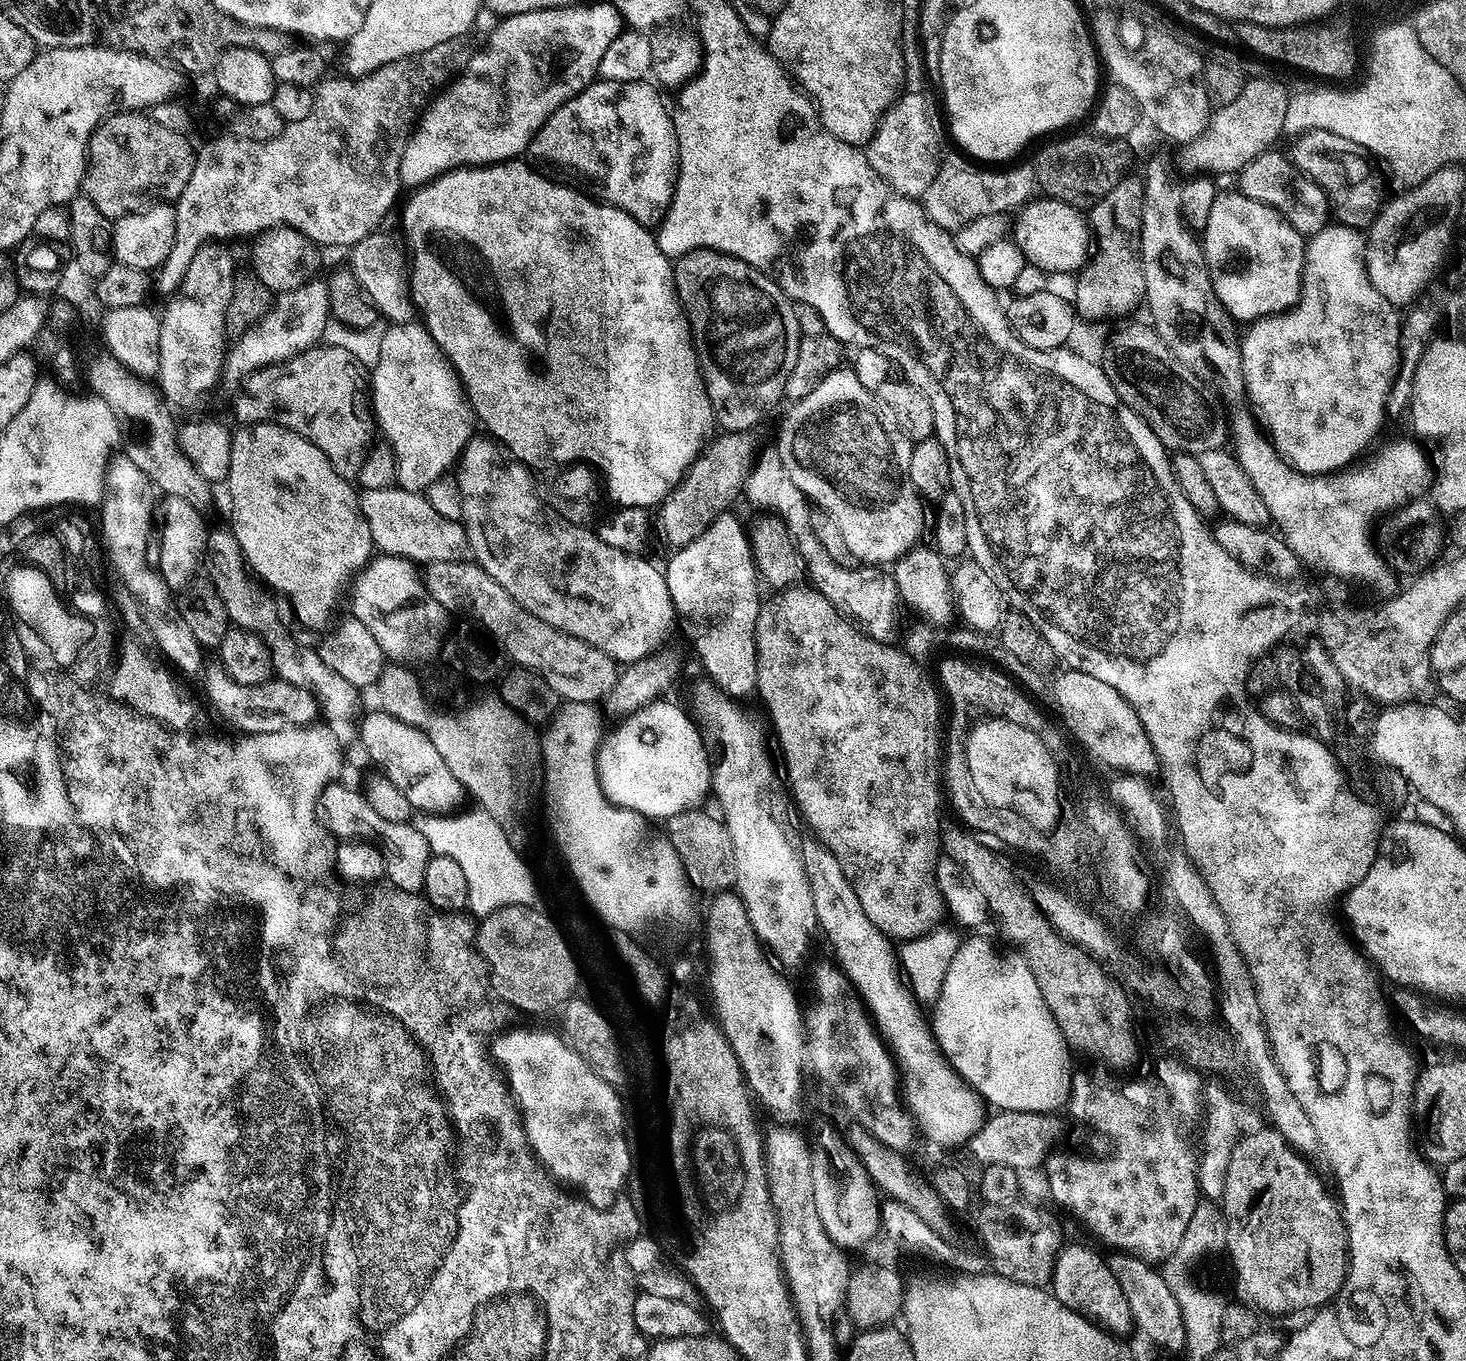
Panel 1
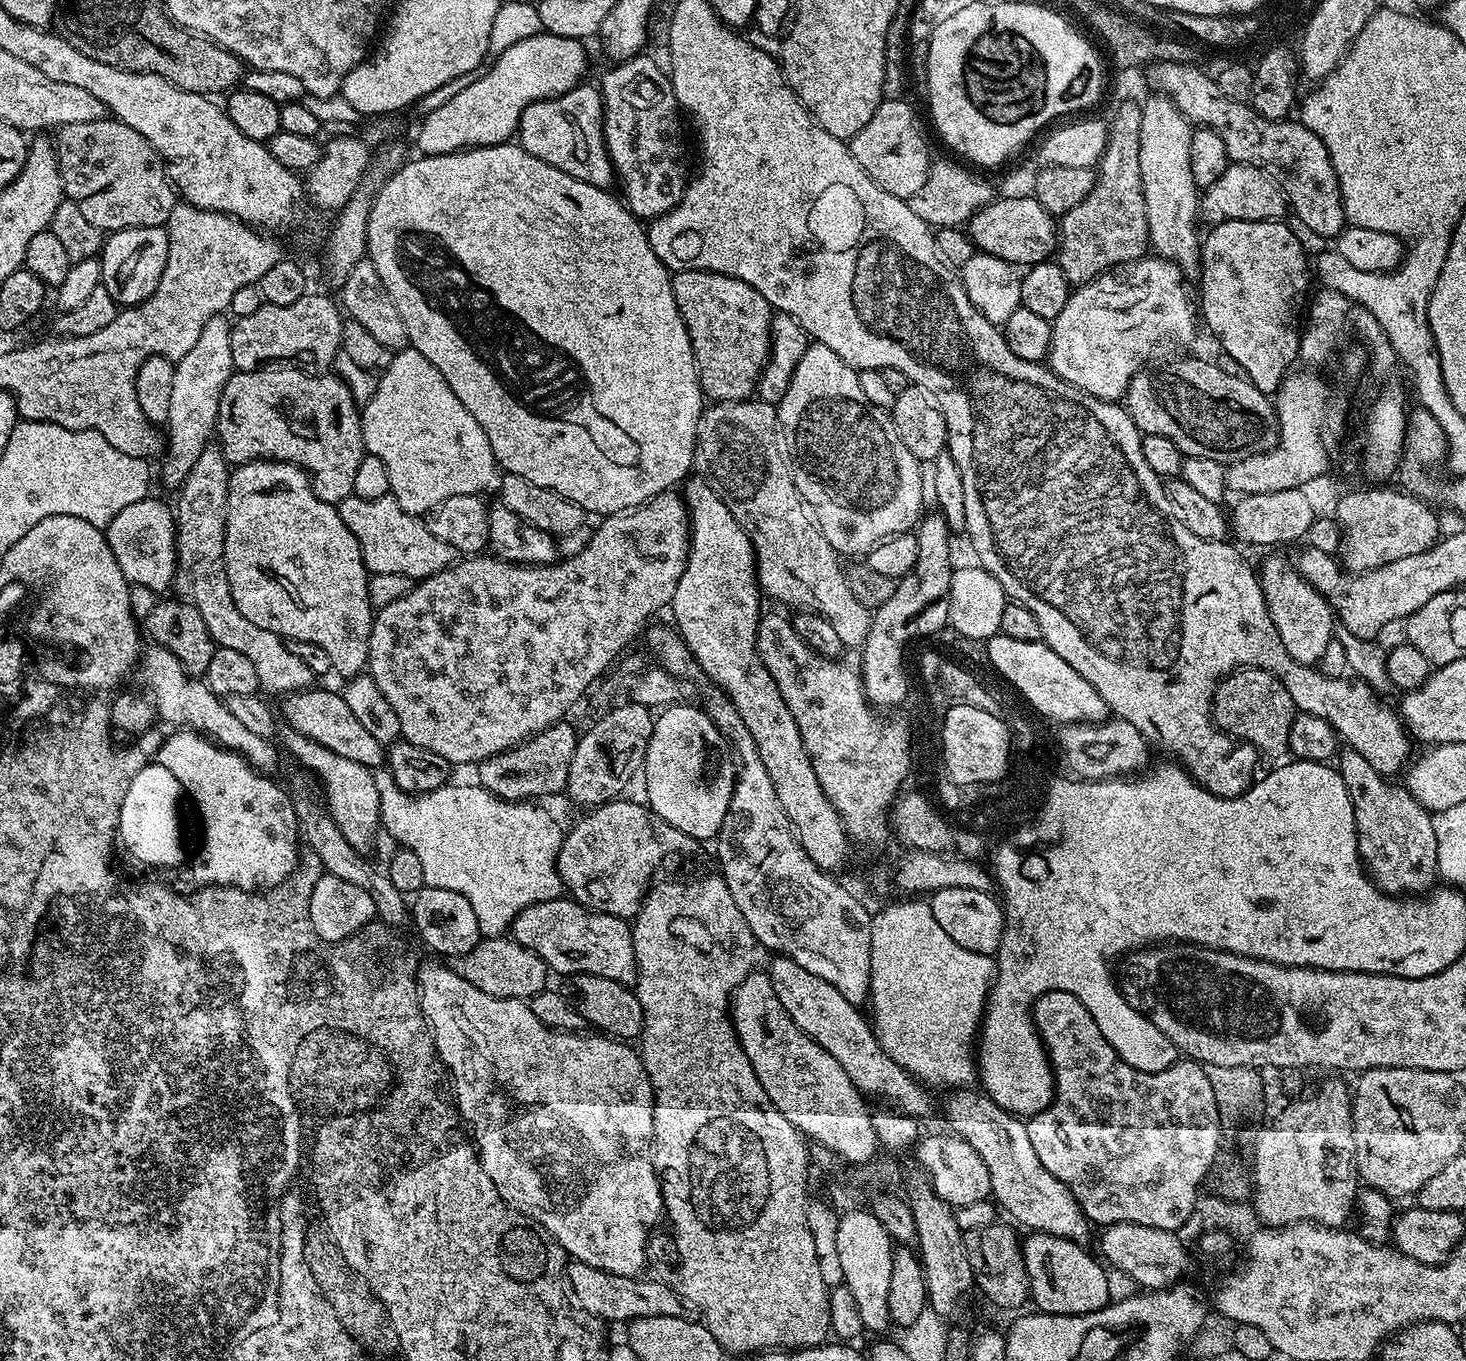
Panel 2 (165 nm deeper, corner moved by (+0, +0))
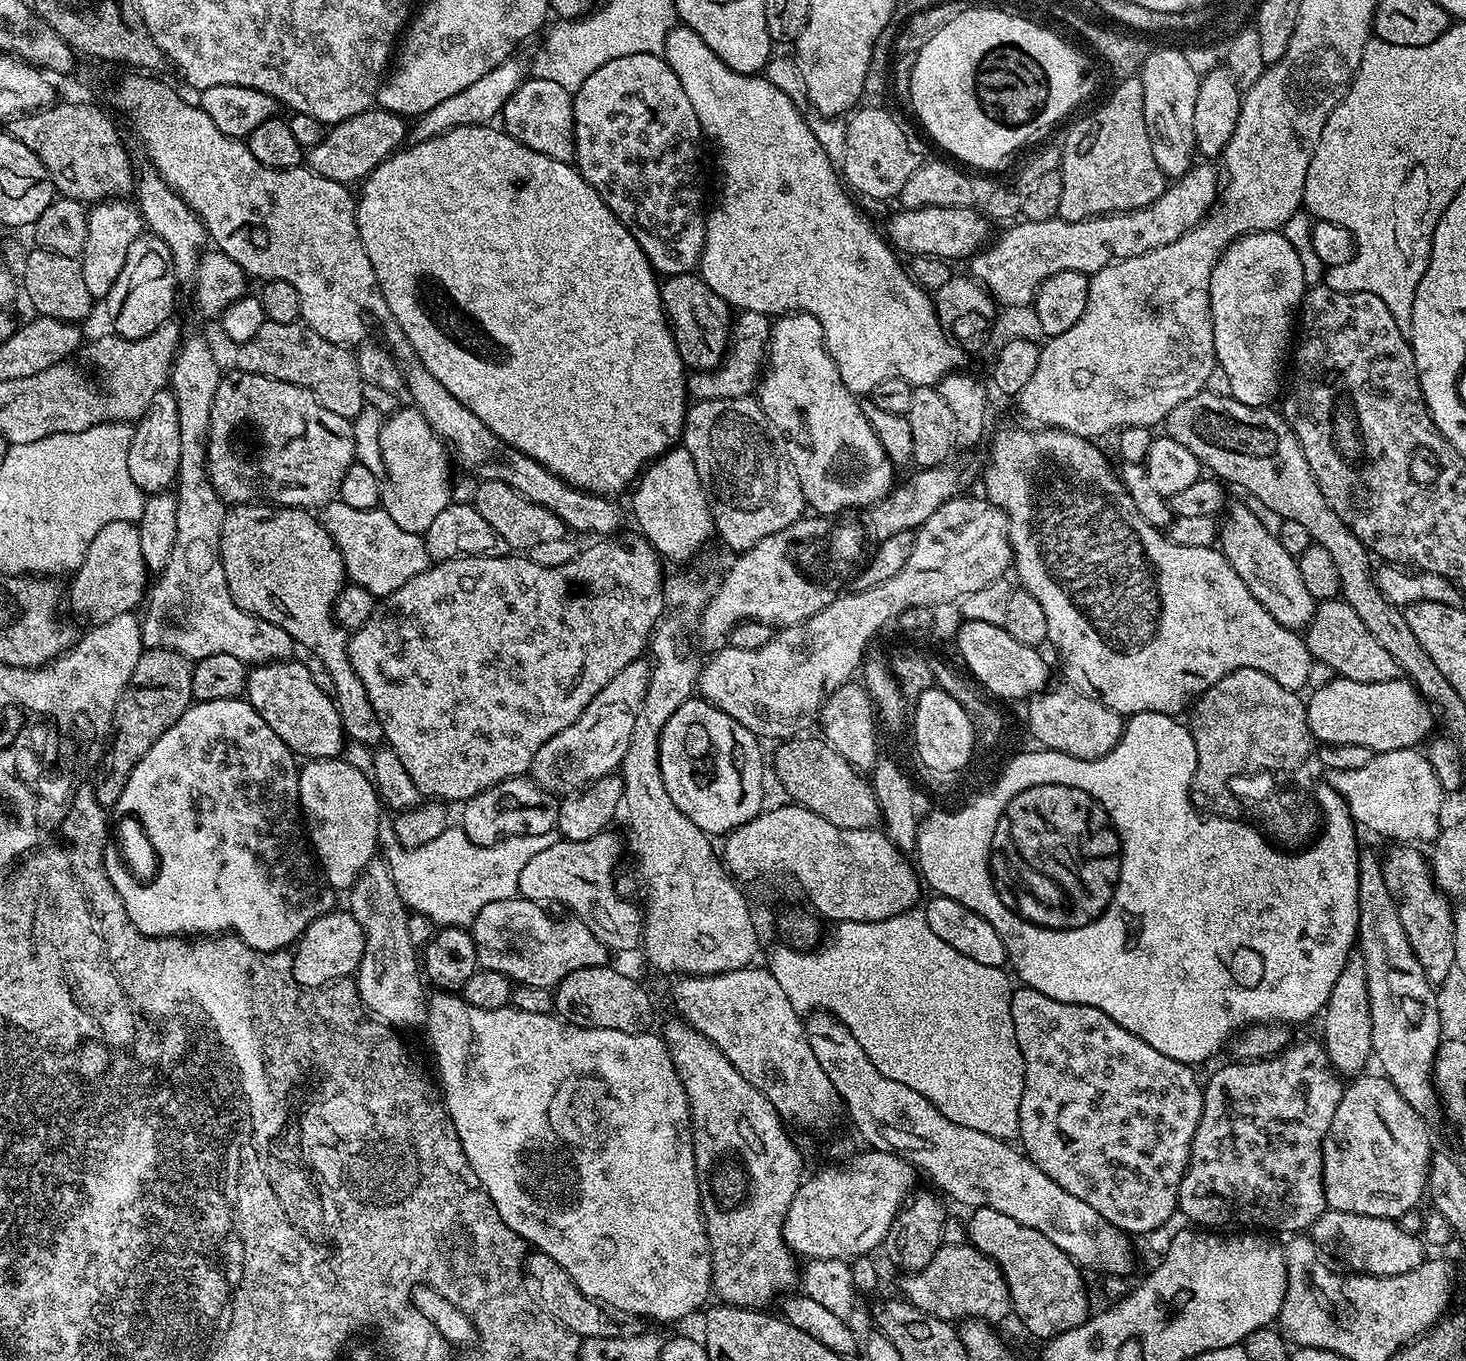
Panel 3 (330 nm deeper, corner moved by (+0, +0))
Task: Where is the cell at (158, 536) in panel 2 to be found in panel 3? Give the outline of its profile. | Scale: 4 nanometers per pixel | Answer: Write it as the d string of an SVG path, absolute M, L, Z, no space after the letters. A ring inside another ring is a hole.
M110 522L94 534L90 550L82 566L71 577L68 604L93 625L118 618L118 614L136 612L145 603L150 588L150 573L142 558L142 542L138 542L139 527L133 522Z

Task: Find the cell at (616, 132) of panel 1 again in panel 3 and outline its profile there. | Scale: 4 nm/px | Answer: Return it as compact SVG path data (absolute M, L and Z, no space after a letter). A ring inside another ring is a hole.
M535 78L525 79L506 102L502 113L503 131L525 144L530 150L538 150L538 154L546 154L546 158L554 158L558 162L575 161L572 97L573 93L562 89L555 82Z

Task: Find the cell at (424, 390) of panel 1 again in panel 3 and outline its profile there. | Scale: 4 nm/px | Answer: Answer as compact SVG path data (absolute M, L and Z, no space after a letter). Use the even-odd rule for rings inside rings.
M404 406L391 413L380 425L380 453L384 470L382 473L382 507L390 518L394 518L397 526L402 530L424 533L442 514L442 510L450 502L452 484L448 480L448 460L450 464L450 452L443 440L426 422L424 415L415 406Z

